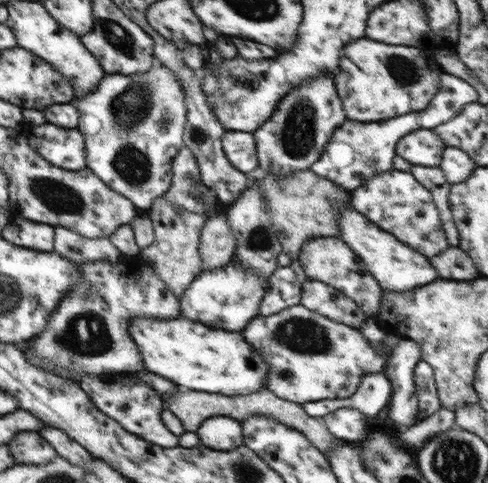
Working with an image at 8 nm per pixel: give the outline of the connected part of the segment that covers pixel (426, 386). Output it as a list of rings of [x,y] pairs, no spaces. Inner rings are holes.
[[[423,359],[415,367],[415,386],[418,389],[418,400],[421,411],[417,415],[415,424],[422,421],[442,407],[439,400],[435,373],[432,366]]]

